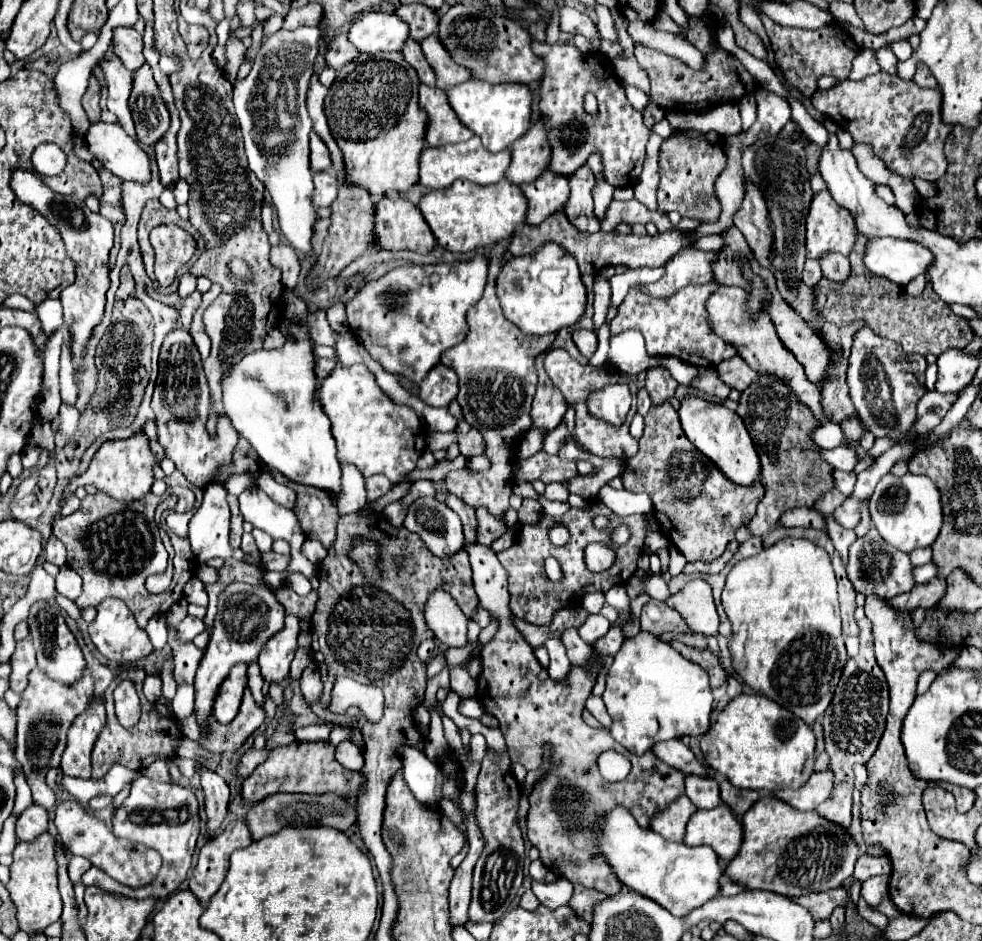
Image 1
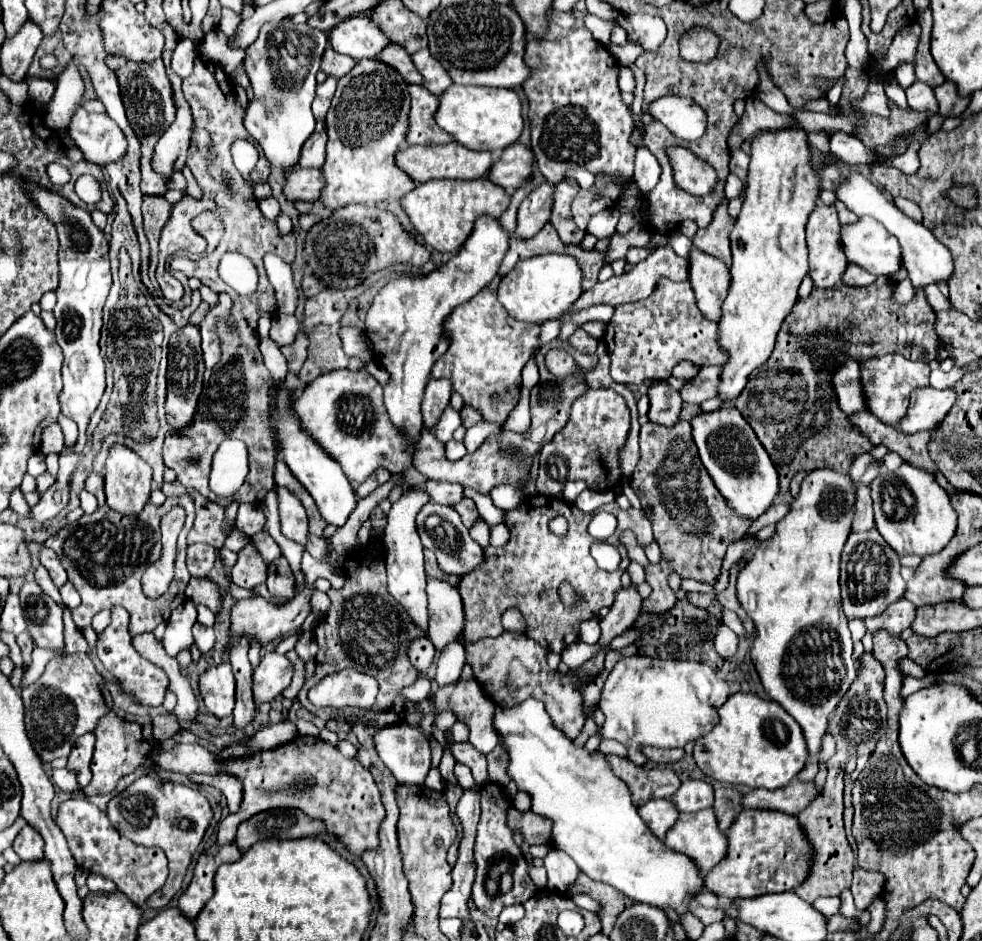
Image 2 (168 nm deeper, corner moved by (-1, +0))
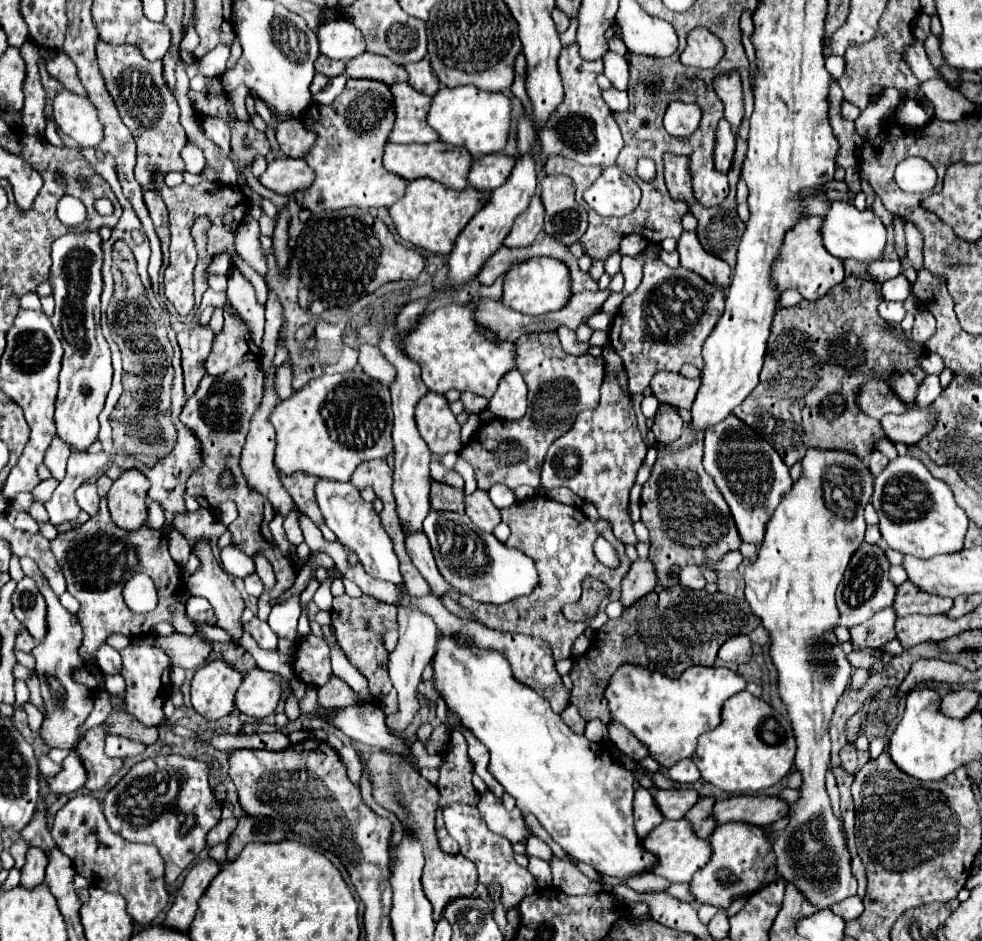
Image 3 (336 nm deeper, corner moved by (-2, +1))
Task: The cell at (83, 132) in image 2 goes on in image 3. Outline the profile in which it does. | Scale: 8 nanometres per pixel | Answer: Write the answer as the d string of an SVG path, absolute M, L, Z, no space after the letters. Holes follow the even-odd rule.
M61 89L53 99L53 121L65 135L75 139L79 147L93 147L103 139L95 105L87 97L67 89Z

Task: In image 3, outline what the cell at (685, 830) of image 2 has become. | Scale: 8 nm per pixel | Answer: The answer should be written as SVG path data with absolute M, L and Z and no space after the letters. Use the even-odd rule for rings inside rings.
M685 819L663 821L661 825L657 825L657 829L653 829L653 833L649 833L649 837L641 839L641 847L657 857L657 869L653 869L655 875L665 877L671 883L689 883L693 873L705 867L711 855L709 841L699 839L689 827L691 825Z

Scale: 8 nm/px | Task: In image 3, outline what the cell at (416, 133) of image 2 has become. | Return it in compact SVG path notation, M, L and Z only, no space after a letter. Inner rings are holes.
M409 83L391 85L395 101L395 125L389 133L391 143L433 143L439 141L437 133L427 125L427 109L431 97L417 93Z

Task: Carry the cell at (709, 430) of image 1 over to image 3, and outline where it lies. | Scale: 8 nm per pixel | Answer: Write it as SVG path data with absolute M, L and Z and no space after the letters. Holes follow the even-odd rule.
M729 415L721 423L705 431L705 455L703 467L713 477L715 485L723 493L731 515L739 529L739 537L745 543L761 547L765 537L765 525L781 501L781 495L791 489L789 467L781 461L777 451L763 441L751 427Z

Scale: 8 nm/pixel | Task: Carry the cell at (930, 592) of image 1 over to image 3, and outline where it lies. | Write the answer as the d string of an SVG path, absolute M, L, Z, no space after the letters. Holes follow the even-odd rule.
M893 607L881 609L881 613L875 613L871 621L865 621L853 629L851 643L853 647L881 647L887 641L895 639L895 611Z

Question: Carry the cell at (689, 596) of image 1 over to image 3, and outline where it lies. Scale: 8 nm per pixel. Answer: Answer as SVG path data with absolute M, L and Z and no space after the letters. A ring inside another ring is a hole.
M747 635L733 637L719 649L719 659L727 663L749 663L751 655L751 639Z

